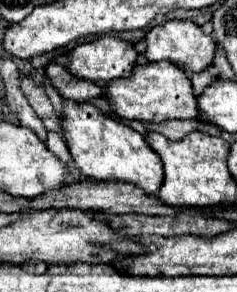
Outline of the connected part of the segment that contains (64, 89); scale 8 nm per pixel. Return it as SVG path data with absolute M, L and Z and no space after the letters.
M49 64L47 66L47 78L53 82L53 86L57 88L57 92L63 98L87 102L87 100L93 100L93 98L103 94L95 82L71 76L63 64Z

